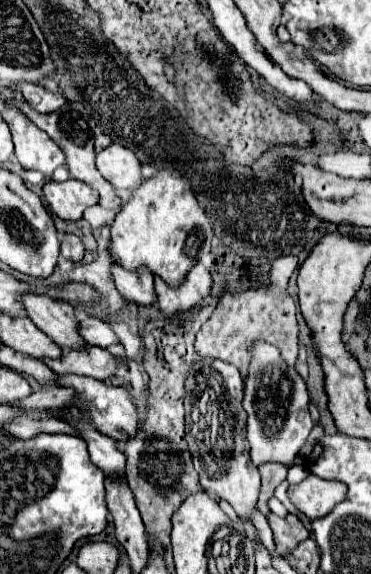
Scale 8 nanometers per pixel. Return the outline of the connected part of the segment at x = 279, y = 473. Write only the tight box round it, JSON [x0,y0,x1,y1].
[258,464,286,516]

